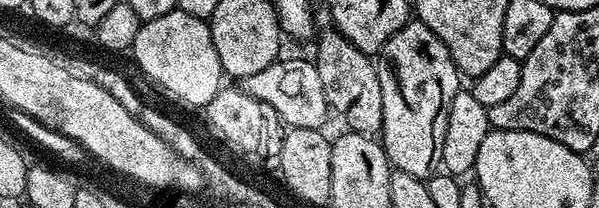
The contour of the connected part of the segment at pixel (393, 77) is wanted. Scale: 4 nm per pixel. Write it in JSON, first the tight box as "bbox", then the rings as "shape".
{"bbox":[374,21,462,180],"shape":[[[410,21],[394,37],[384,42],[374,59],[378,82],[382,87],[382,123],[378,134],[389,164],[396,171],[410,173],[422,180],[429,178],[432,166],[440,158],[440,142],[446,133],[448,103],[462,90],[462,76],[457,71],[446,45],[426,24]]]}

